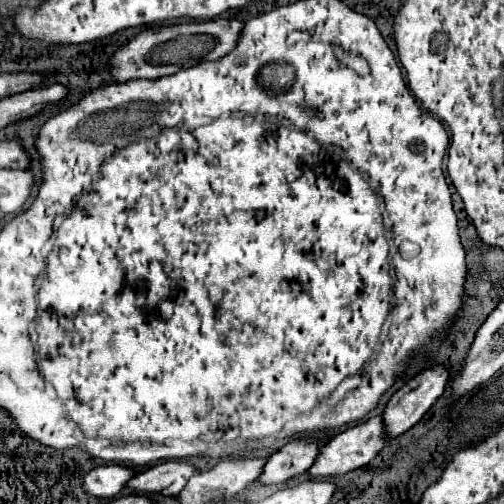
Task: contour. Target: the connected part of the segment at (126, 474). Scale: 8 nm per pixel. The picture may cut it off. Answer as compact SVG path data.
M103 464L103 466L95 466L87 476L85 476L85 490L91 496L97 498L115 498L117 494L121 494L121 490L125 488L125 484L131 480L131 476L135 476L137 472L129 466L121 466L121 464Z

